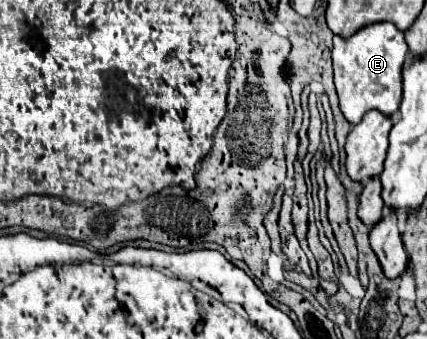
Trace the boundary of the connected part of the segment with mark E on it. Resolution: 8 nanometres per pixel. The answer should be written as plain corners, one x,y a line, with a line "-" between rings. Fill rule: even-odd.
373,23
351,35
349,41
333,37
333,69
335,87
339,95
339,107
343,117
357,125
361,117
377,109
387,117
399,111
401,101
401,71
407,57
407,43
403,41
403,31
395,29
391,23

